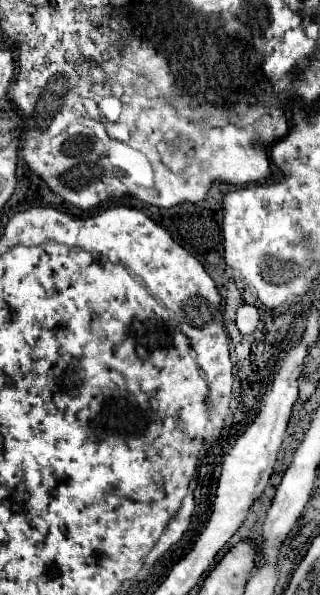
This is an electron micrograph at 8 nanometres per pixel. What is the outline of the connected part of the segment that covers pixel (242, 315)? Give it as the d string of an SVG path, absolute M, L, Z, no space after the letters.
M242 304L236 312L236 326L242 334L252 334L258 326L258 310L256 306L250 304Z

